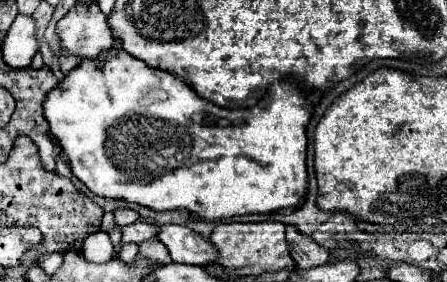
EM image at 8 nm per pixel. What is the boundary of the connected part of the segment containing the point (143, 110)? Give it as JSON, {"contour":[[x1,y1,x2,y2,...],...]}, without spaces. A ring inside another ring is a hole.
{"contour":[[123,49,81,61,45,99,49,129,67,153,73,175,101,197,127,199,153,211,187,209,215,221,249,213,273,213,299,207,307,195,307,125,313,115,309,89,287,77,269,85,263,99,249,109,225,109,201,99,183,79,147,67]]}

